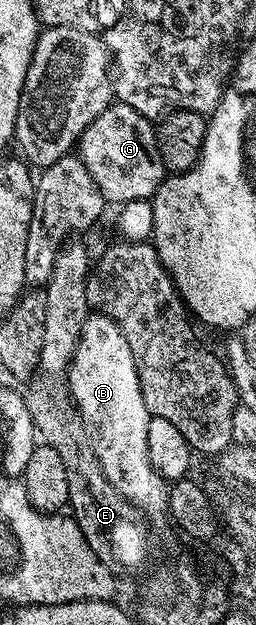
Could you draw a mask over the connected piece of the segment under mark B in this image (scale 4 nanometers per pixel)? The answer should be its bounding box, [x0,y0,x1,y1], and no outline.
[67,311,170,513]

